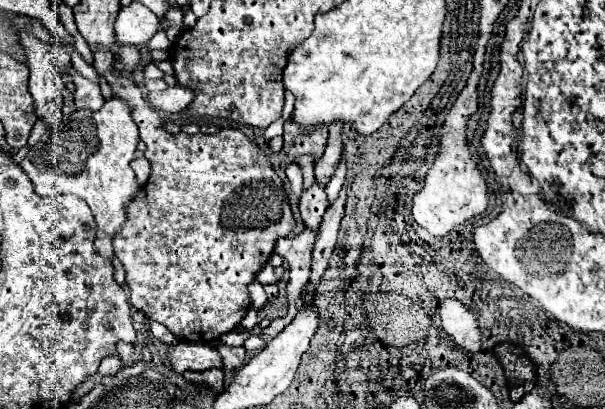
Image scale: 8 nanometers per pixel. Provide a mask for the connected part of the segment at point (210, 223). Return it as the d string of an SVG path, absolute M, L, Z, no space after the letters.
M94 49L94 69L104 75L108 79L108 83L112 85L112 91L116 97L120 97L122 101L126 101L132 109L132 117L140 129L140 139L146 143L146 159L152 163L152 173L150 179L146 181L146 185L140 187L140 193L136 193L134 201L128 203L128 217L124 221L124 225L114 233L114 253L116 257L124 263L126 269L126 287L130 289L130 303L142 311L144 315L148 315L148 319L154 319L162 325L166 325L180 341L190 341L190 343L214 343L218 341L220 335L234 331L234 327L242 321L242 317L246 315L248 307L250 307L250 293L248 293L248 285L256 279L256 273L266 265L266 261L270 259L274 245L280 237L286 237L294 231L296 227L296 219L292 215L292 207L288 201L288 195L284 191L282 179L276 175L276 171L272 169L268 155L258 147L258 143L254 143L252 139L248 139L240 129L220 129L214 135L204 135L204 133L196 133L196 135L186 135L186 133L178 133L172 135L168 131L164 131L164 121L160 119L160 115L152 109L152 105L142 97L140 89L126 77L116 77L110 69L114 65L114 57L110 49Z

